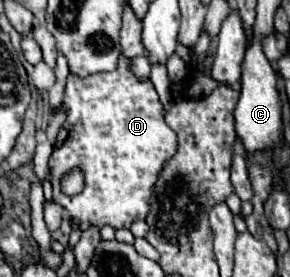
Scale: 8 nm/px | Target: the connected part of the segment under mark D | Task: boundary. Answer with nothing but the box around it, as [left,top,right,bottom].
[49,56,175,230]

